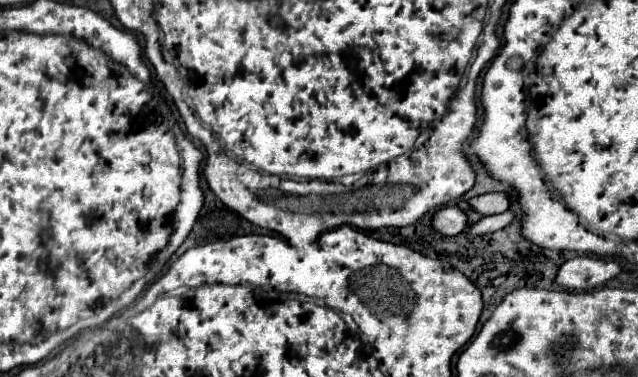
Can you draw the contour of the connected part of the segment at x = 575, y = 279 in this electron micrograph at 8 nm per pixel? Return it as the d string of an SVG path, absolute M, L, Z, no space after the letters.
M576 256L564 262L558 270L556 282L568 290L592 290L602 286L620 272L620 262L614 258L598 256Z

